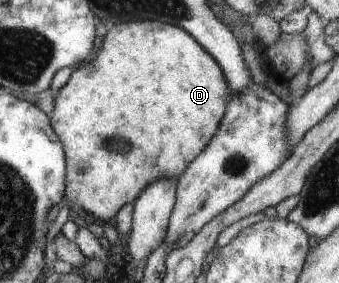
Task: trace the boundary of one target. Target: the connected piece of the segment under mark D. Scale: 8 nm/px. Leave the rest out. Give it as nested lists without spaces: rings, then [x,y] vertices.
[[[132,21],[108,26],[108,32],[103,40],[102,48],[96,53],[96,58],[82,68],[75,68],[66,85],[56,96],[54,110],[50,116],[54,132],[59,136],[65,148],[67,171],[65,174],[65,197],[90,212],[92,216],[110,222],[125,204],[133,204],[140,193],[158,179],[179,179],[188,165],[206,148],[206,145],[215,137],[231,99],[231,90],[220,65],[214,57],[202,48],[188,32],[174,24],[151,21]]]

